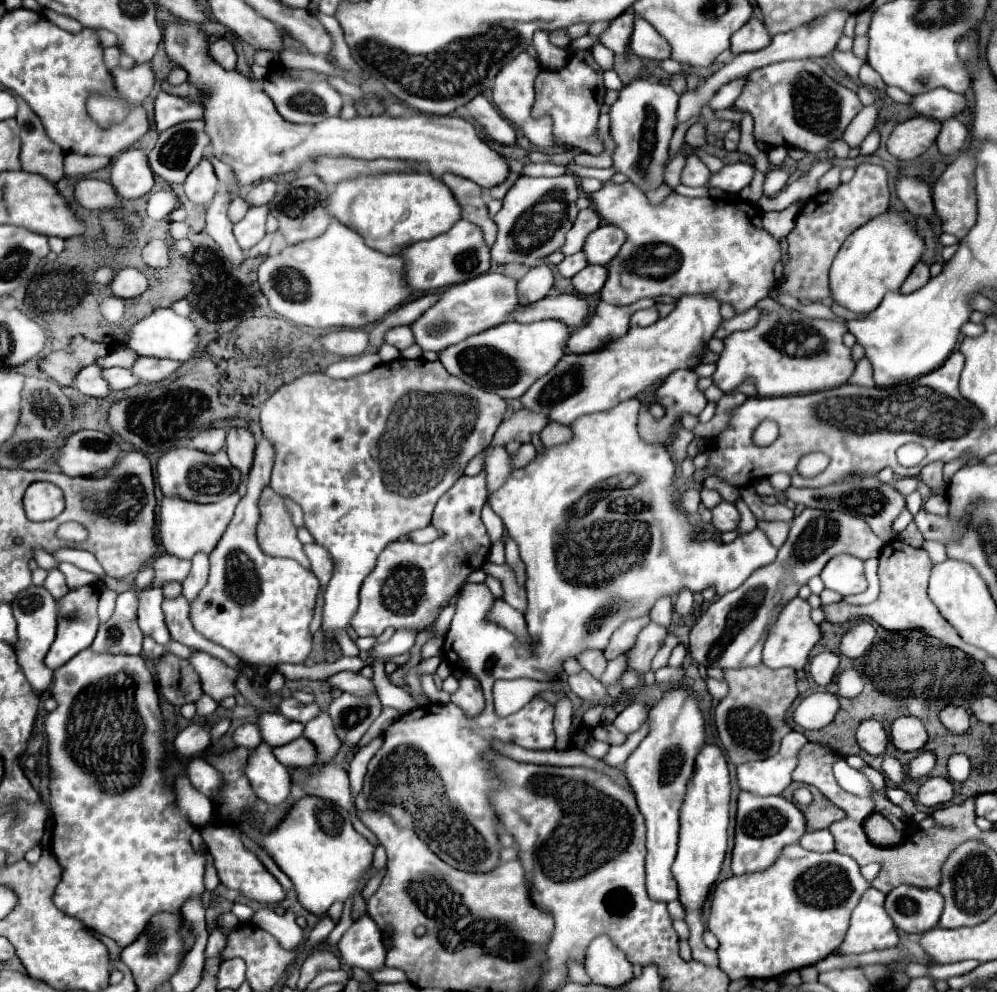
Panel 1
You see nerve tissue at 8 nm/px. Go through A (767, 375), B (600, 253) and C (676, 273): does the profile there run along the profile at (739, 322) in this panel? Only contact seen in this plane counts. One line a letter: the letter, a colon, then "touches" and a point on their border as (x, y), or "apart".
A: touches (746, 329)
B: apart
C: touches (745, 311)

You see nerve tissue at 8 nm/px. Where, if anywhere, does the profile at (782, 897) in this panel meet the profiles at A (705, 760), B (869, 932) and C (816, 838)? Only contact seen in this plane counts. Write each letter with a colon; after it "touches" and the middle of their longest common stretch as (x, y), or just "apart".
A: touches (718, 958)
B: touches (850, 918)
C: touches (813, 851)

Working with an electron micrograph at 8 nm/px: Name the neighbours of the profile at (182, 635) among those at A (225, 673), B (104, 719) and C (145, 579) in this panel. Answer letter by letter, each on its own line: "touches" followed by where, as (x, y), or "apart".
A: touches (217, 657)
B: apart
C: apart

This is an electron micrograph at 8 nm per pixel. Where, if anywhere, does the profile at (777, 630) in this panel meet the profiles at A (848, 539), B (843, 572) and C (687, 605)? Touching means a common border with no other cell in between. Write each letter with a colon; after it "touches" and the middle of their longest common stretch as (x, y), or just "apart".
A: touches (771, 626)
B: apart
C: apart

